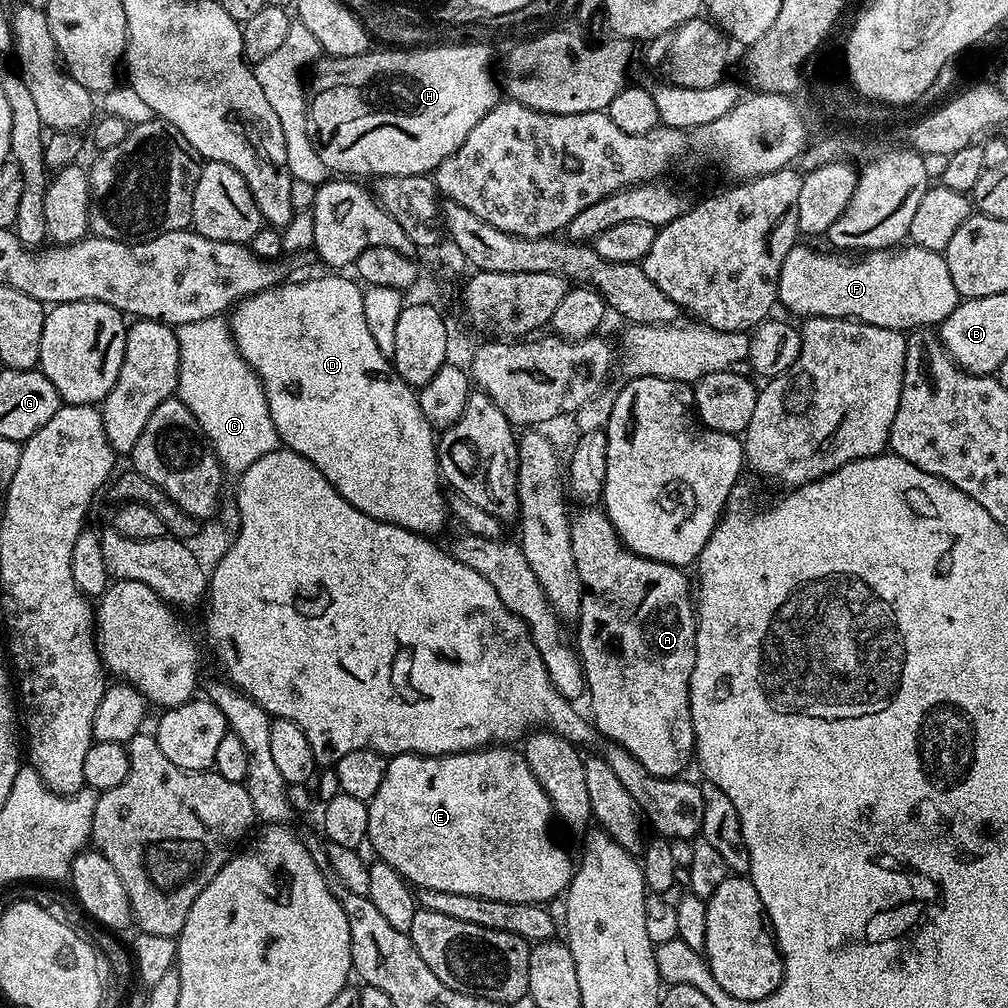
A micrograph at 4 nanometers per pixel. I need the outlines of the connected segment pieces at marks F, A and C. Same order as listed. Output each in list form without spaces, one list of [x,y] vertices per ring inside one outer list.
[[[803,246],[792,248],[790,254],[786,254],[786,262],[782,262],[779,303],[797,312],[800,318],[839,316],[903,333],[938,326],[962,299],[954,286],[954,278],[950,278],[941,253],[915,246],[904,247],[872,250],[859,258],[831,251],[815,252]]]
[[[596,506],[581,507],[581,512],[571,517],[572,521],[572,545],[574,546],[574,562],[578,566],[578,574],[584,583],[584,597],[580,607],[580,618],[576,632],[576,644],[580,663],[584,670],[584,682],[586,685],[587,699],[592,699],[592,712],[590,716],[591,723],[595,731],[600,732],[605,737],[605,741],[613,744],[621,744],[650,774],[655,776],[667,776],[676,778],[681,775],[680,772],[691,761],[696,747],[696,735],[692,725],[692,715],[690,714],[690,678],[694,674],[694,662],[696,661],[696,606],[694,603],[694,584],[688,581],[688,576],[683,567],[675,564],[663,564],[657,560],[651,560],[645,556],[640,556],[632,552],[622,543],[616,527],[610,522],[608,513]]]
[[[223,315],[211,316],[210,318],[202,318],[198,322],[186,322],[176,328],[176,337],[178,338],[178,354],[180,355],[180,369],[178,370],[178,382],[176,383],[175,395],[187,406],[190,414],[194,414],[194,418],[198,422],[200,431],[203,432],[205,441],[211,444],[212,451],[220,460],[220,467],[228,474],[239,474],[249,468],[254,462],[258,462],[258,458],[262,458],[262,454],[266,450],[264,444],[264,435],[274,433],[274,422],[270,418],[270,410],[266,402],[266,394],[264,388],[260,384],[260,380],[256,377],[256,372],[247,362],[240,357],[240,352],[236,348],[236,343],[232,340],[232,330],[229,321]]]

